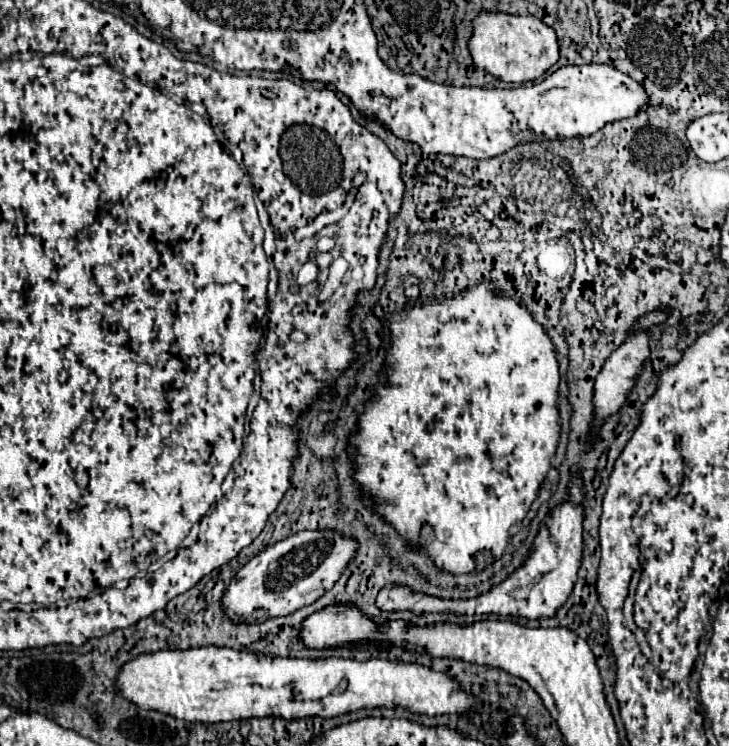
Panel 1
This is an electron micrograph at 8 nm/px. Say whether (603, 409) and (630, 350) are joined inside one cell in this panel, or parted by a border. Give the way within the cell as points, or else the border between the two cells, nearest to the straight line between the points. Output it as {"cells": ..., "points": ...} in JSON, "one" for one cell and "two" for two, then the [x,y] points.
{"cells":"one","points":[[617,359]]}

